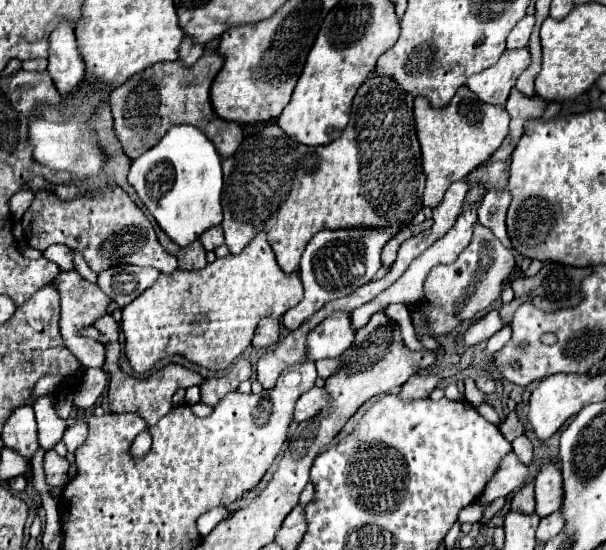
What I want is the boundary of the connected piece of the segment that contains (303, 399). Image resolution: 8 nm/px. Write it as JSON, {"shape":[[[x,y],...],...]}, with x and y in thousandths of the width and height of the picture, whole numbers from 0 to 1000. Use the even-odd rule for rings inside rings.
{"shape":[[[518,702],[502,715],[488,731],[488,747],[485,747],[485,765],[495,769],[502,762],[518,758],[521,751],[528,751],[528,744],[538,740],[541,718],[535,715],[535,705]]]}

